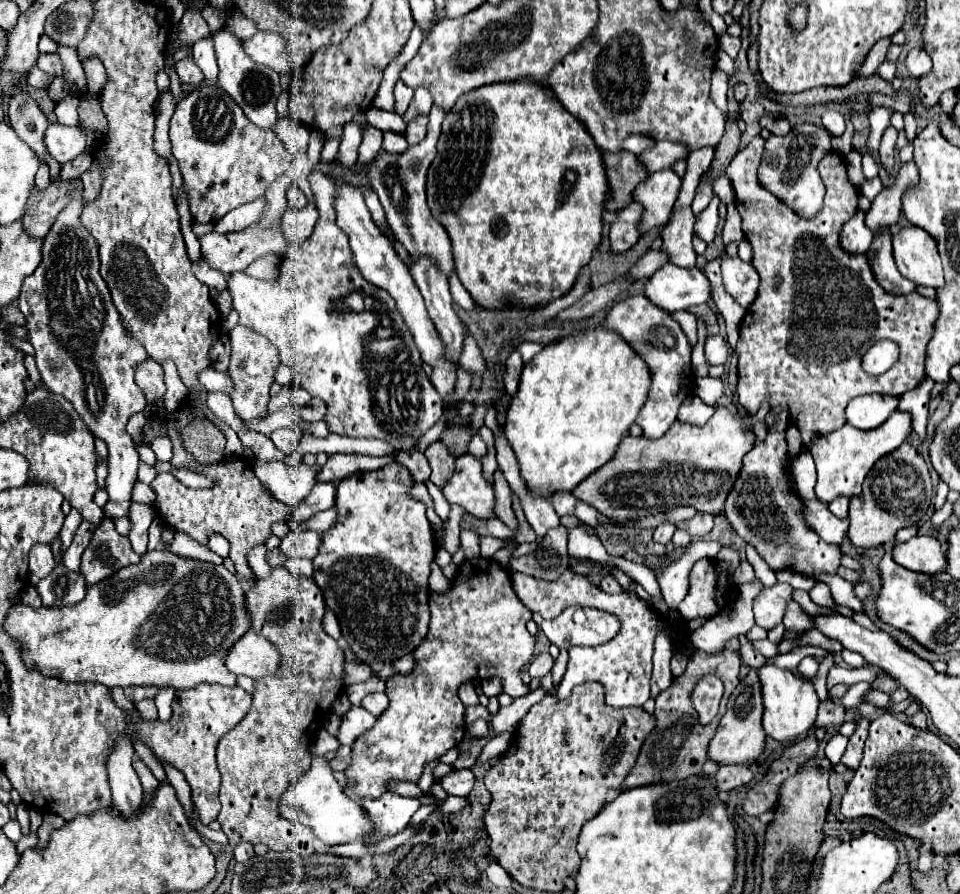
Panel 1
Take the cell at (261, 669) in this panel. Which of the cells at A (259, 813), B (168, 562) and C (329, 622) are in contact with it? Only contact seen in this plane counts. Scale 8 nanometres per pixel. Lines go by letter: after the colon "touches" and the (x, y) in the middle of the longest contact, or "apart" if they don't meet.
A: touches (274, 647)
B: touches (227, 653)
C: apart

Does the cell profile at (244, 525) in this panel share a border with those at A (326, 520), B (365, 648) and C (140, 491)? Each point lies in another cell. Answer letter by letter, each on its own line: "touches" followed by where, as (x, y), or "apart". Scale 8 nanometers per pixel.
A: touches (314, 514)
B: touches (335, 495)
C: touches (155, 493)

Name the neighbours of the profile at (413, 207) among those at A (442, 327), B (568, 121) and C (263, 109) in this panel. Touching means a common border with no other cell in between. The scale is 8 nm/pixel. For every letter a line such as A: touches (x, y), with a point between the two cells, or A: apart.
A: touches (433, 263)
B: touches (426, 196)
C: apart

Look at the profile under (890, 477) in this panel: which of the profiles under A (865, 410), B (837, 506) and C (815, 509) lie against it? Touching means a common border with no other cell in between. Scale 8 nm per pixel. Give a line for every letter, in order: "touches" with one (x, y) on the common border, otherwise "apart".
A: apart
B: touches (848, 508)
C: touches (848, 527)

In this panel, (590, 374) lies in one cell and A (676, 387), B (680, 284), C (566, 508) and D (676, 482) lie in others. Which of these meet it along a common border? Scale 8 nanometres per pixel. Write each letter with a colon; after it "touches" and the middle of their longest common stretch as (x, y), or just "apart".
A: touches (641, 358)
B: apart
C: touches (559, 491)
D: touches (601, 466)

